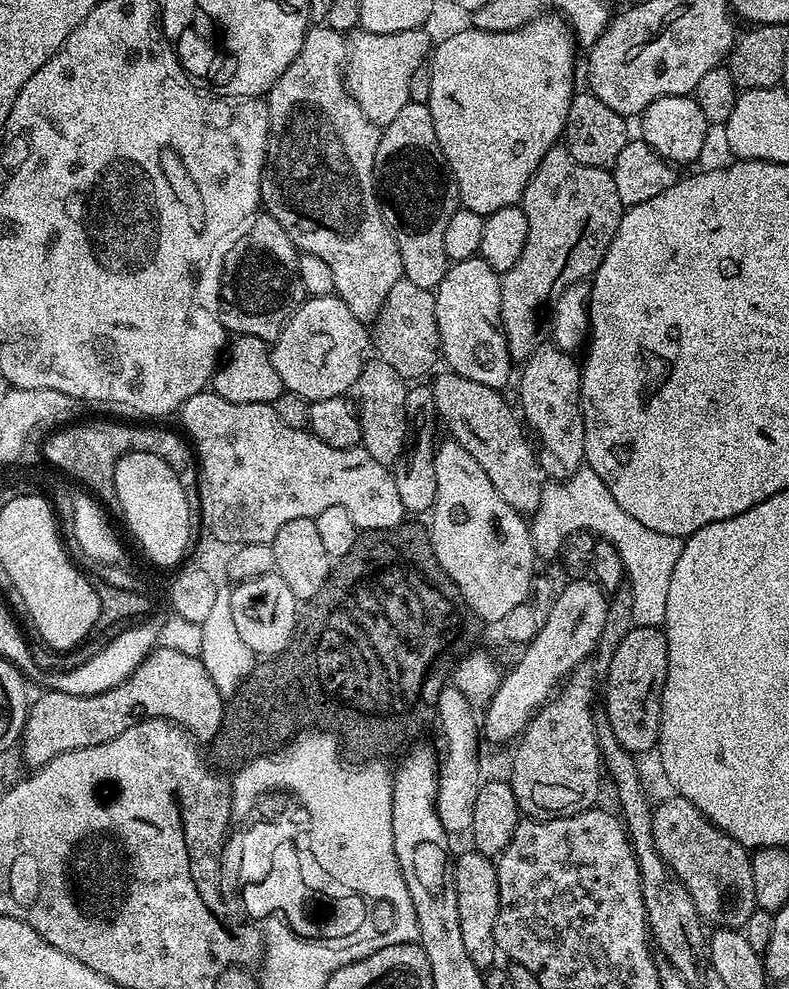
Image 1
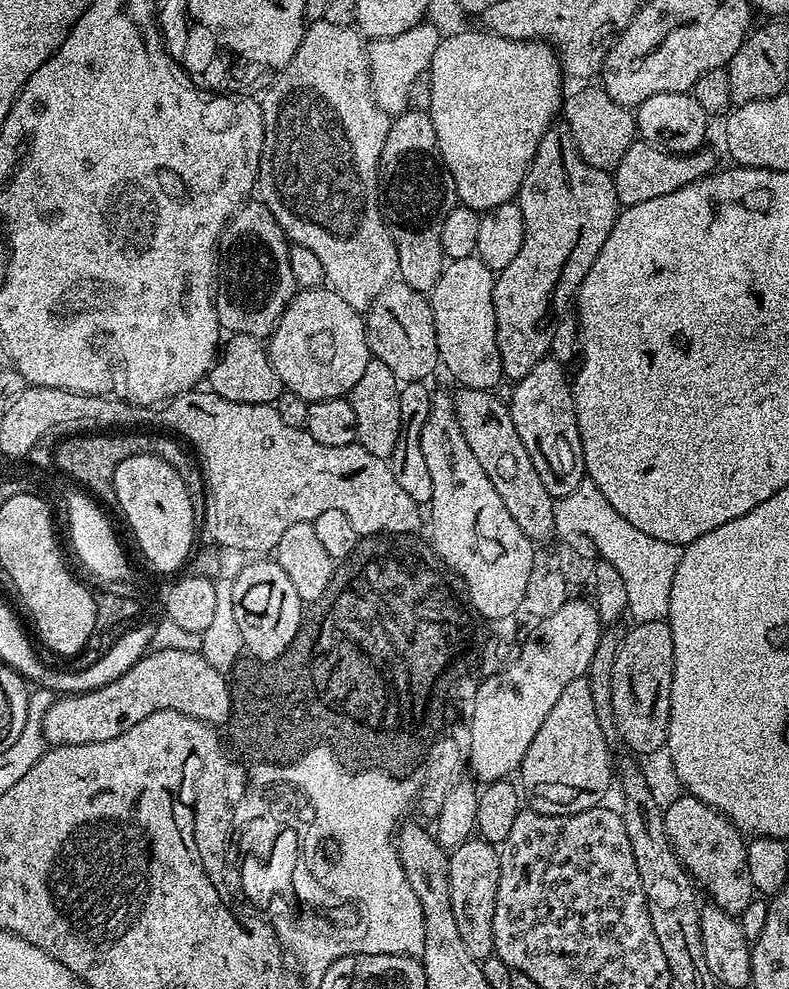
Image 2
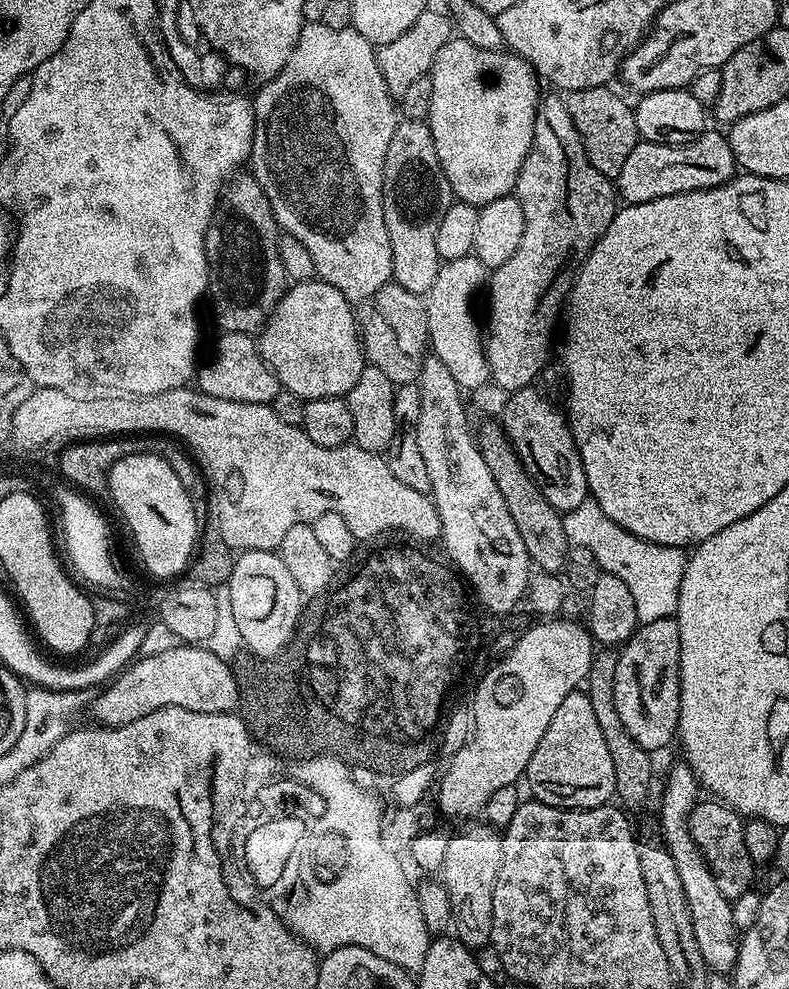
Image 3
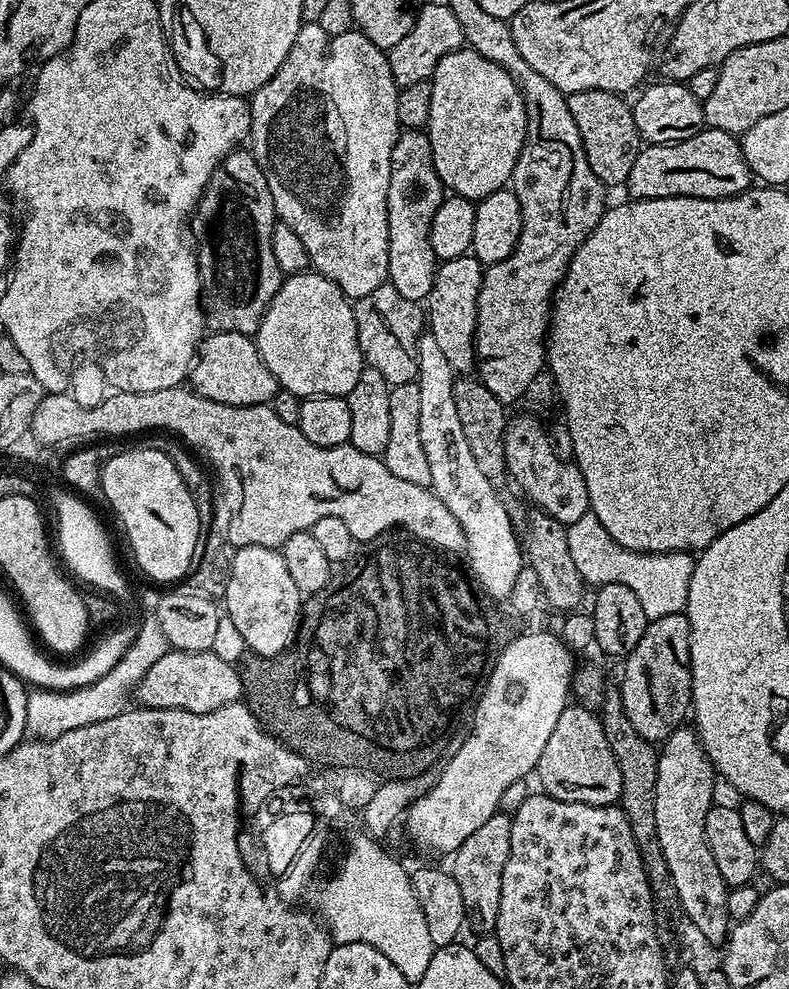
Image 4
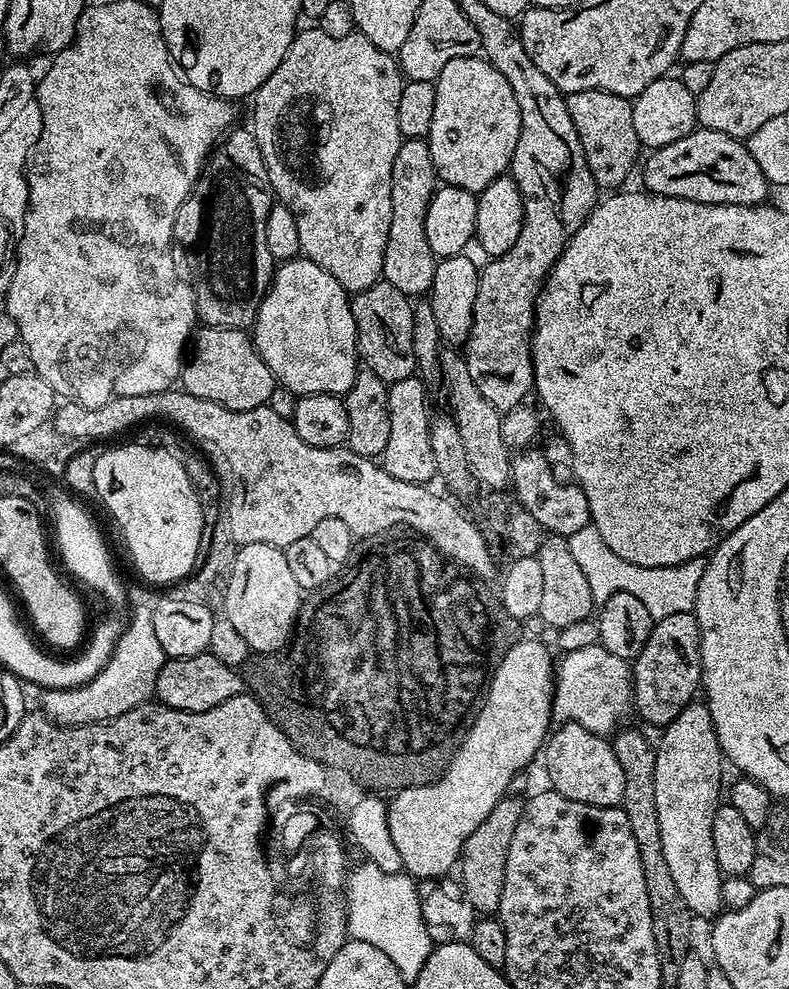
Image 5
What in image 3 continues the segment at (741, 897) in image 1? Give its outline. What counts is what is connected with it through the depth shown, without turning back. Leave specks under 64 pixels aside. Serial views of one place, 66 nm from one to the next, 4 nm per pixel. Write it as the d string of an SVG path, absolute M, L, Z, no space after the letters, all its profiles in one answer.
M715 798L701 799L688 815L688 833L694 838L698 850L702 850L714 874L714 882L718 882L718 890L722 890L730 901L738 899L753 887L752 879L758 872L757 865L750 858L750 850L746 850L744 822L745 817Z

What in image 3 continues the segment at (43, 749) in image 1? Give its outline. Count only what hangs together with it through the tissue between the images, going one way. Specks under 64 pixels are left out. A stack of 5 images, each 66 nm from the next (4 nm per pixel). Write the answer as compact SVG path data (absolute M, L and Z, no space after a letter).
M178 642L170 650L162 650L162 654L141 655L104 690L97 700L95 697L91 701L90 713L96 719L93 721L105 728L124 726L126 722L146 718L146 714L154 714L154 710L162 710L166 706L182 706L182 710L202 714L233 713L240 706L240 691L231 663L218 658L218 654L206 646L183 642Z

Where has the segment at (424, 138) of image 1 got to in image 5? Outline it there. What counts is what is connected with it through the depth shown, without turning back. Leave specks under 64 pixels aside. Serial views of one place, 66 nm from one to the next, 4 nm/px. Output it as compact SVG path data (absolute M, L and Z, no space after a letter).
M405 139L398 154L394 154L394 170L390 174L390 234L386 238L386 254L382 258L384 274L382 279L394 290L402 290L409 298L420 298L431 293L434 270L438 258L426 242L426 210L430 198L436 193L438 177L434 158L430 158L427 139Z

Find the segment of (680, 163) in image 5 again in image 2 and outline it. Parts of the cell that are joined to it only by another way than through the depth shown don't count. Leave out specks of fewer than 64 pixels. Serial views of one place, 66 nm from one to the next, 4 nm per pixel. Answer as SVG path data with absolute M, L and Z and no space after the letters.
M637 142L626 150L622 162L618 162L616 171L611 173L616 187L616 196L624 208L638 206L638 202L650 202L650 198L662 198L662 194L674 194L690 182L698 182L717 167L716 160L708 150L697 150L687 154L666 152L654 144Z

